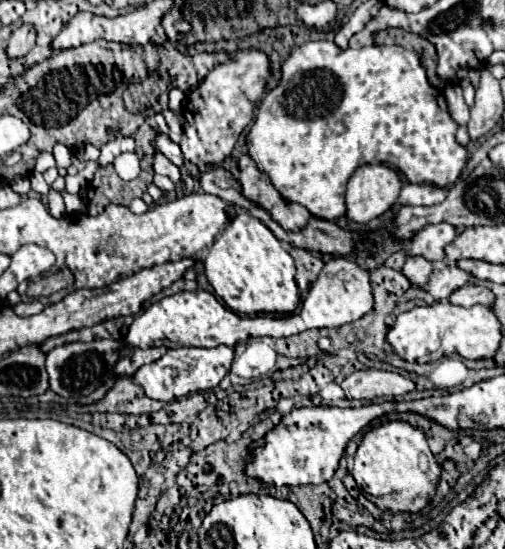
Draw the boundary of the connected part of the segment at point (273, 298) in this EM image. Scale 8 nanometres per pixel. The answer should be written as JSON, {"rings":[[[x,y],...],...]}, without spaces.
{"rings":[[[240,210],[218,234],[204,258],[204,274],[216,296],[238,314],[258,312],[292,312],[298,304],[294,280],[294,260],[282,248],[280,240],[246,210]]]}

